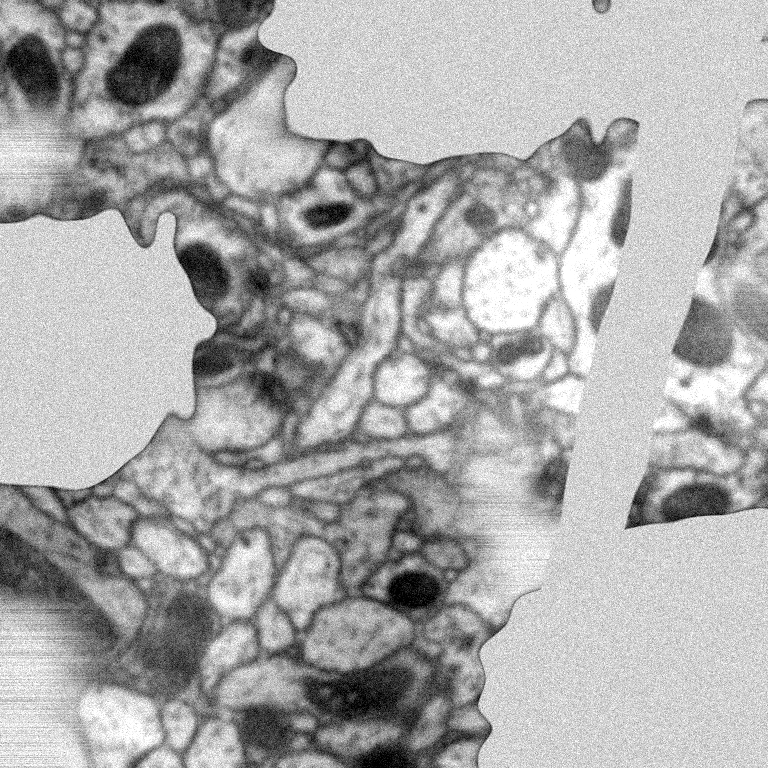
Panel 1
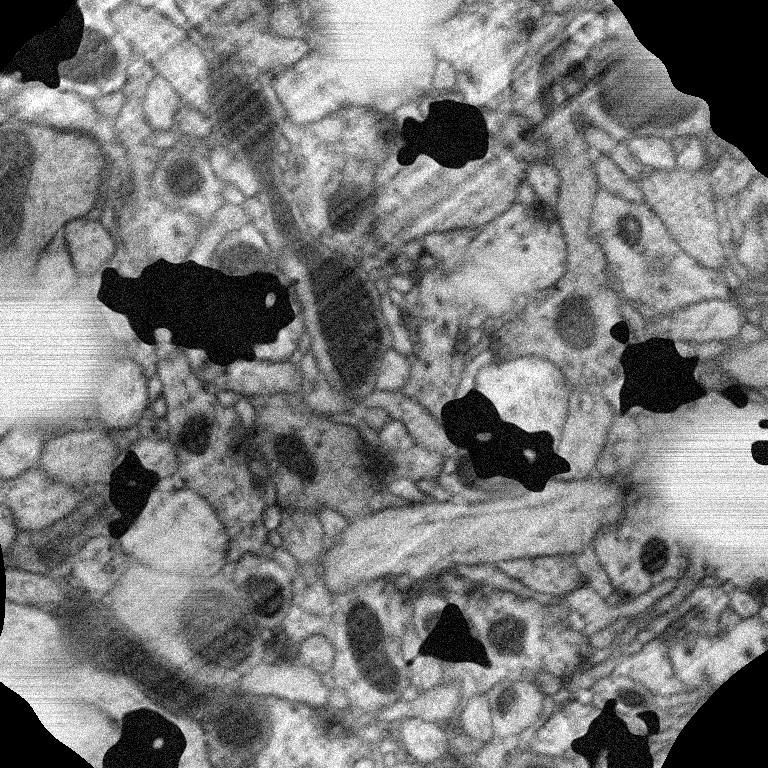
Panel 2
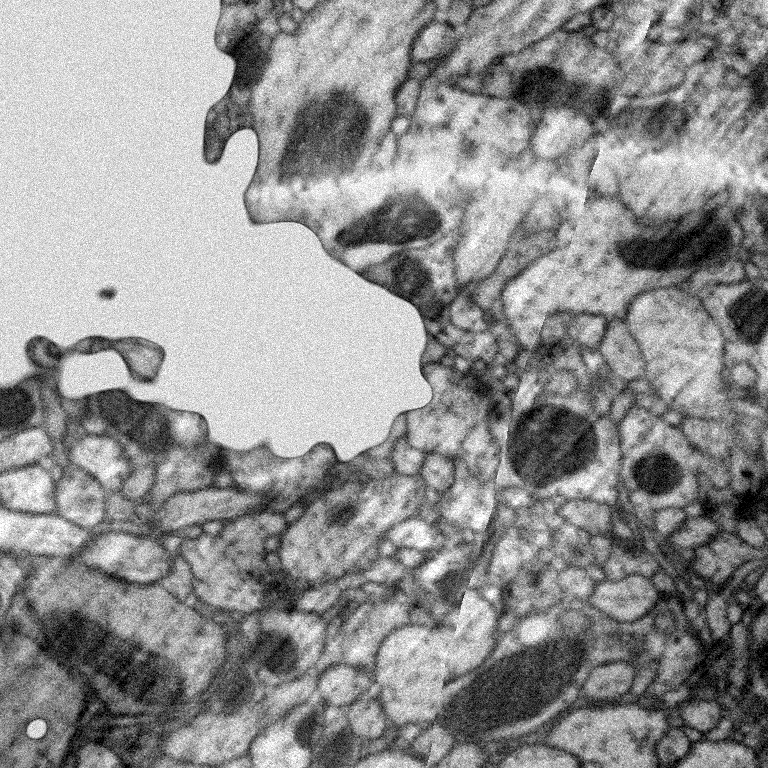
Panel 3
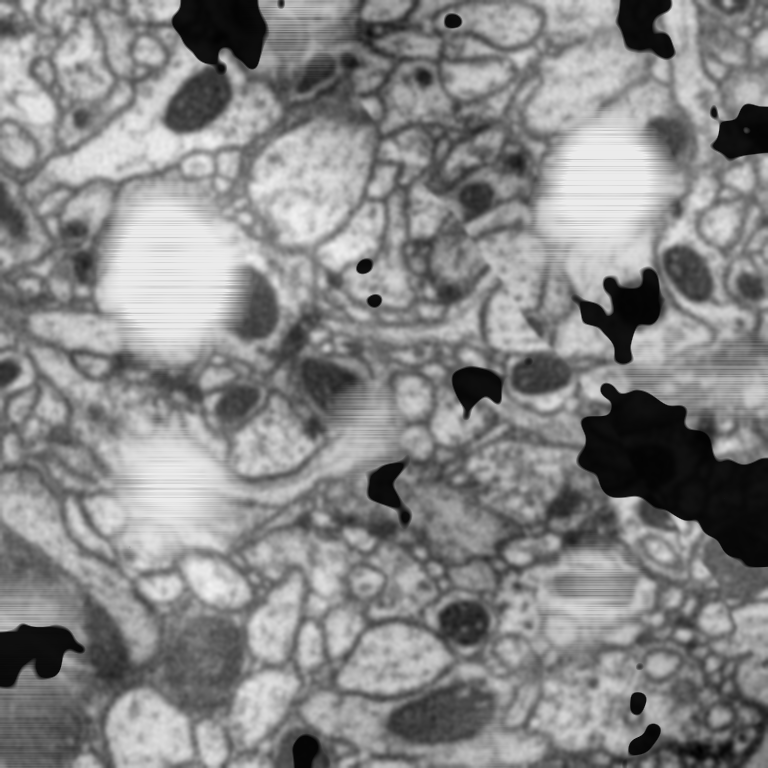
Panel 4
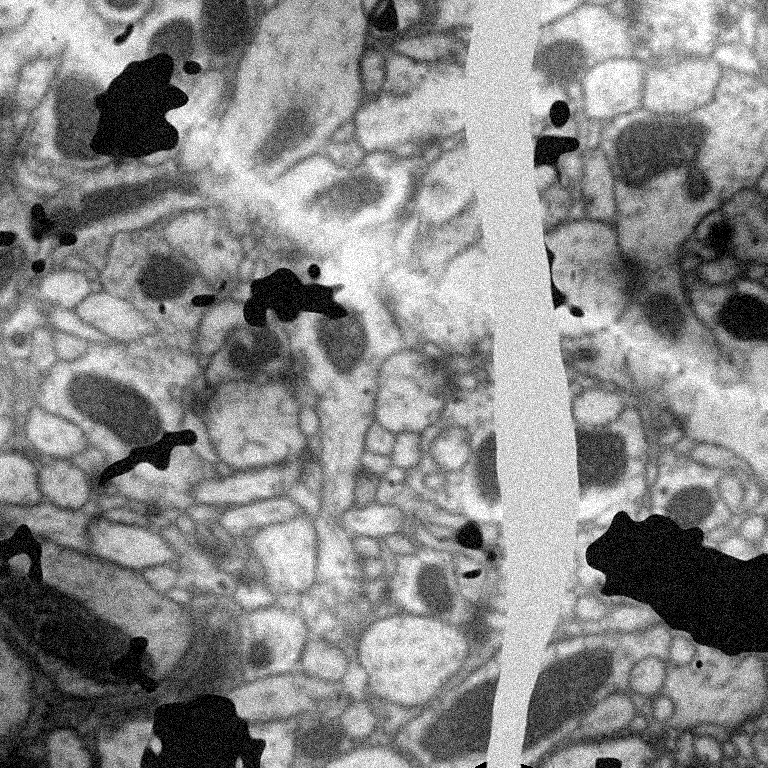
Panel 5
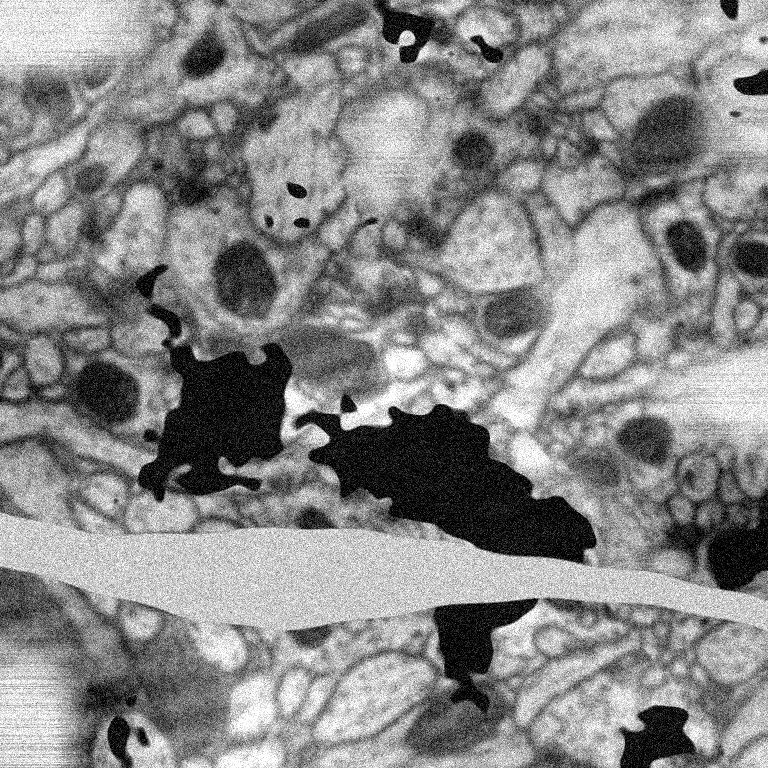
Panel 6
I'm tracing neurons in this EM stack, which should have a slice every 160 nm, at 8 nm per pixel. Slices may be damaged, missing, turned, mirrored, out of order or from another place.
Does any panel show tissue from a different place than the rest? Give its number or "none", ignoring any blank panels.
none

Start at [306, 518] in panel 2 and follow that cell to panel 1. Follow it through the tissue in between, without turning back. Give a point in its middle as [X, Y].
[445, 554]

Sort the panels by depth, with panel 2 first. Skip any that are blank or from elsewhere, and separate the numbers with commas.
2, 6, 4, 1, 5, 3

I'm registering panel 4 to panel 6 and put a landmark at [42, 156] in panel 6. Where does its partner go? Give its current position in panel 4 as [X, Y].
[39, 191]

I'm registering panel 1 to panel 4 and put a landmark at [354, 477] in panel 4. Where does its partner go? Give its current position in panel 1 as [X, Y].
[314, 451]

